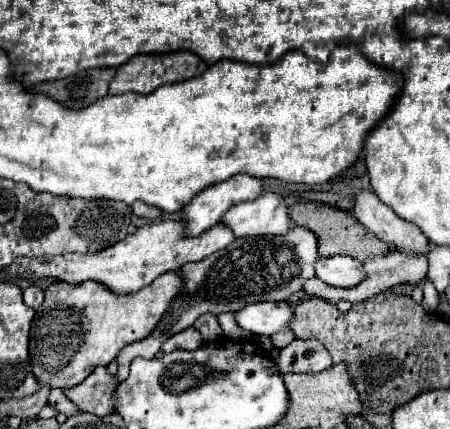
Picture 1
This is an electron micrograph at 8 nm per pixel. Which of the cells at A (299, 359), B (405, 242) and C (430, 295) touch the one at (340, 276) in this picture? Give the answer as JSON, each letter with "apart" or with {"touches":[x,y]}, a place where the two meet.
{"A":"apart","B":"apart","C":"apart"}

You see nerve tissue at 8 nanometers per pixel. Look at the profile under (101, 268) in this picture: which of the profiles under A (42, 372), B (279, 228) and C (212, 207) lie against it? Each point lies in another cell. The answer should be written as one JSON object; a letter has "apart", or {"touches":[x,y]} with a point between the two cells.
{"A":{"touches":[110,288]},"B":{"touches":[230,227]},"C":{"touches":[201,233]}}

